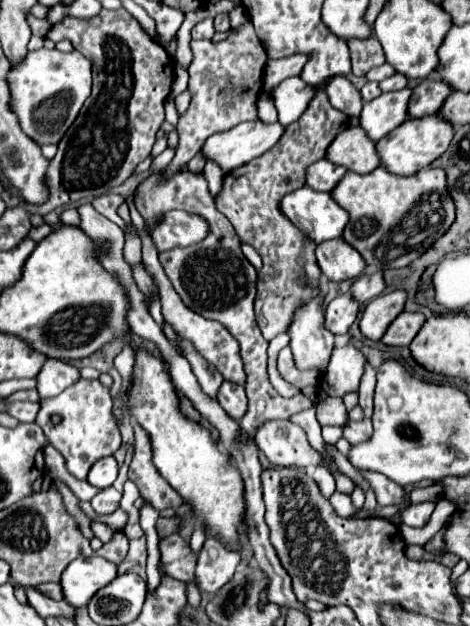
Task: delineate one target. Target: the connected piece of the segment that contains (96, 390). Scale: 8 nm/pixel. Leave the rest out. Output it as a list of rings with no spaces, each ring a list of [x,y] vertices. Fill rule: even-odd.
[[[80,378],[62,394],[40,400],[36,424],[48,434],[50,444],[64,454],[68,472],[80,480],[86,478],[90,466],[96,460],[112,456],[120,448],[120,430],[112,418],[112,394],[110,388],[104,386],[100,380]],[[52,416],[60,416],[60,424],[54,426]]]

